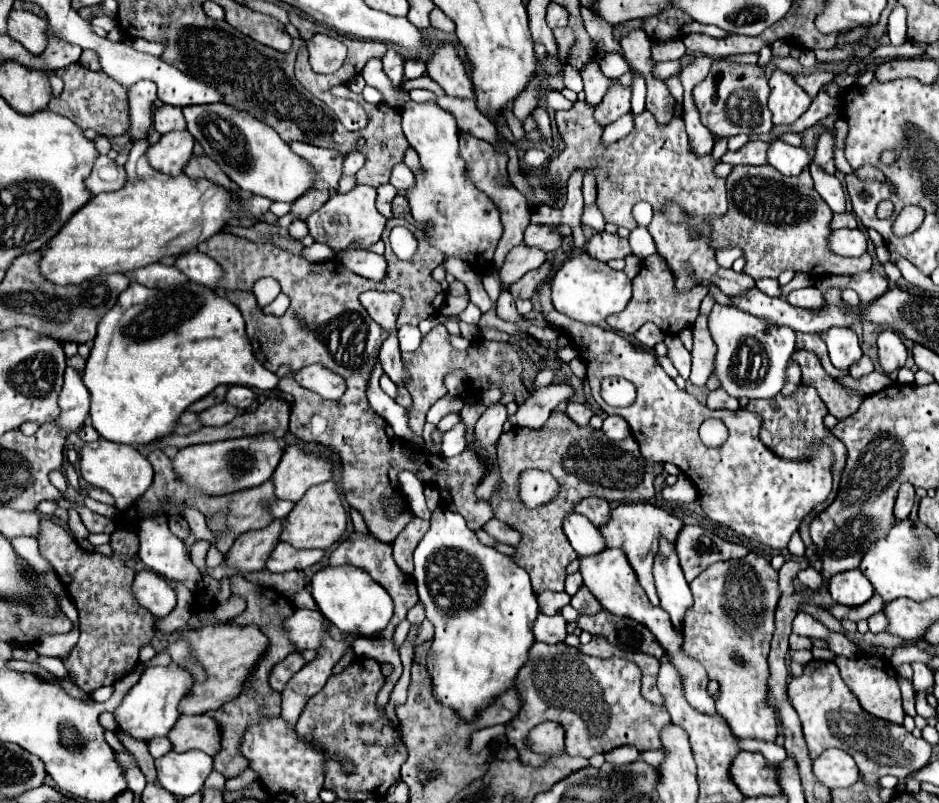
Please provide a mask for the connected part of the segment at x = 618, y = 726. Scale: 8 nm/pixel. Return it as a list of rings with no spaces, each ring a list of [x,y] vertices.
[[[534,643],[528,661],[516,677],[522,709],[520,715],[508,723],[506,737],[528,765],[538,765],[538,755],[530,751],[526,737],[544,721],[560,723],[566,731],[566,753],[584,759],[590,759],[594,753],[608,753],[622,745],[634,745],[638,751],[660,749],[660,733],[670,725],[670,715],[666,707],[656,707],[640,695],[640,677],[638,665],[628,659],[586,657],[566,643]]]

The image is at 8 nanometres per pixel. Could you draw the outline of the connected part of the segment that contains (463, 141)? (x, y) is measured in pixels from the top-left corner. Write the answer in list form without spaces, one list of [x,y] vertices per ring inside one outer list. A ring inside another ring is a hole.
[[[460,133],[460,157],[466,161],[466,177],[482,191],[486,193],[494,205],[498,207],[500,215],[502,215],[502,225],[504,225],[504,233],[502,233],[502,239],[496,247],[496,253],[494,253],[494,267],[498,269],[500,263],[504,261],[506,253],[520,245],[522,243],[522,237],[524,237],[524,229],[528,227],[530,223],[530,207],[528,207],[528,201],[524,195],[520,195],[514,185],[510,183],[508,179],[508,171],[506,171],[506,155],[498,155],[494,153],[492,145],[488,141],[482,141],[482,139],[476,139],[468,133]]]

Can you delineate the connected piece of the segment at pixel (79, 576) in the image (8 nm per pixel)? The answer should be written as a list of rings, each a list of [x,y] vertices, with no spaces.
[[[42,519],[40,521],[40,535],[36,537],[40,545],[40,555],[52,565],[52,569],[58,573],[60,581],[66,585],[68,595],[72,597],[72,603],[78,609],[80,615],[80,639],[76,647],[70,651],[68,657],[64,657],[64,667],[68,669],[70,677],[74,683],[86,691],[94,693],[96,689],[104,685],[114,685],[118,679],[128,675],[130,671],[136,669],[138,665],[138,651],[142,645],[150,643],[154,633],[156,633],[156,617],[152,617],[152,627],[150,627],[150,611],[144,609],[138,599],[132,593],[132,583],[136,577],[136,571],[130,569],[124,561],[132,559],[138,551],[138,537],[132,535],[132,531],[120,531],[120,527],[112,533],[112,557],[104,557],[100,553],[88,553],[76,545],[76,539],[56,521],[52,519]]]

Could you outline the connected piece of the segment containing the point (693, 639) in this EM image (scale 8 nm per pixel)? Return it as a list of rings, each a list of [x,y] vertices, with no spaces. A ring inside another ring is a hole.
[[[748,553],[740,561],[722,561],[710,565],[706,571],[702,571],[692,583],[690,583],[694,605],[688,609],[684,617],[684,653],[692,659],[696,659],[708,673],[708,679],[718,681],[720,685],[720,697],[718,697],[718,713],[728,723],[730,731],[738,739],[758,739],[758,741],[776,741],[778,725],[776,725],[776,713],[766,703],[766,681],[768,681],[768,651],[770,651],[770,639],[774,633],[774,611],[778,603],[778,573],[772,569],[772,565],[758,553]],[[730,573],[730,599],[726,597],[726,581]]]

